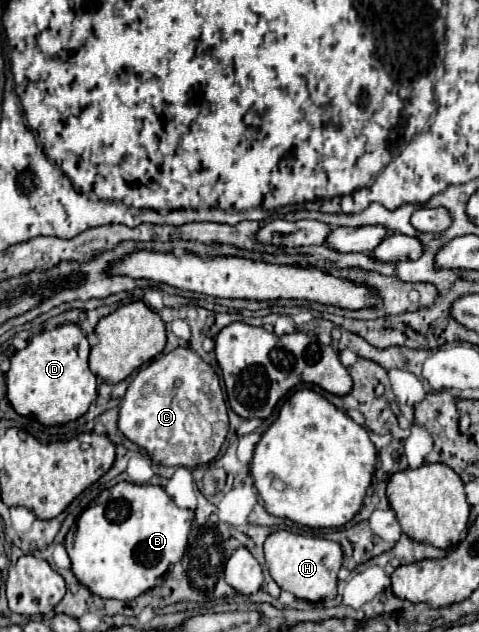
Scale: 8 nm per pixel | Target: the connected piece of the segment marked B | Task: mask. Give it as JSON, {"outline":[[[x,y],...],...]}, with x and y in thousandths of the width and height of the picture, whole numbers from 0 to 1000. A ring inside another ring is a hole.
{"outline":[[[244,764],[232,774],[211,777],[211,783],[165,815],[157,840],[140,850],[136,869],[148,884],[148,900],[165,922],[173,922],[190,938],[215,948],[282,948],[307,932],[324,929],[349,900],[382,881],[390,866],[390,843],[399,837],[403,809],[378,805],[357,793],[340,771],[328,767],[286,767],[286,764]]]}

